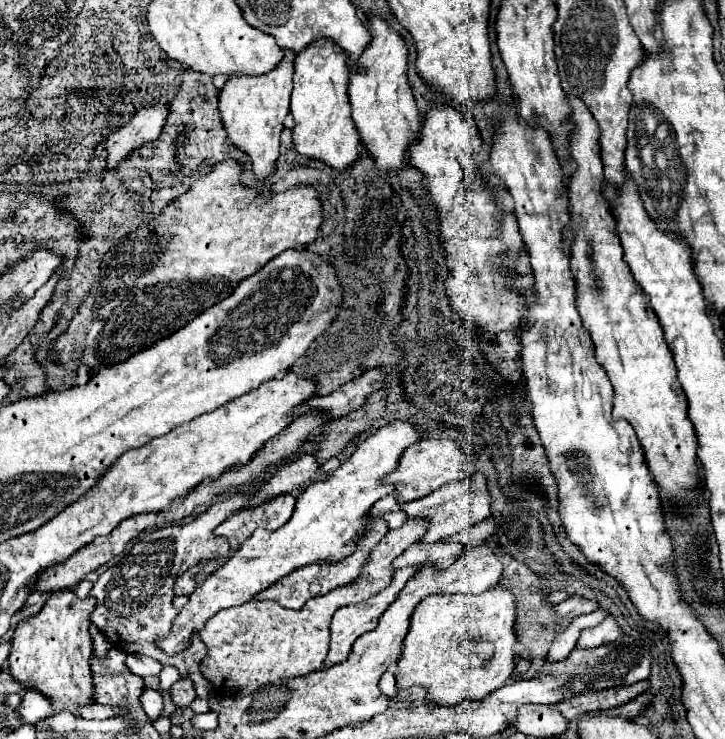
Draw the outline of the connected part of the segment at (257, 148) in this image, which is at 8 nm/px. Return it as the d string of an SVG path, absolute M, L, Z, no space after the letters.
M284 48L284 56L276 68L266 74L246 76L246 74L232 74L226 78L218 94L218 106L222 112L222 124L228 132L232 144L242 148L252 156L252 170L256 180L264 180L272 174L278 150L280 150L280 134L284 130L284 118L288 114L288 102L292 92L292 74L294 74L294 60L296 52Z

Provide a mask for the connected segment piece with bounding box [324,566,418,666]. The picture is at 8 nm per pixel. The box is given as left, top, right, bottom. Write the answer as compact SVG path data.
M416 566L400 568L400 570L394 574L392 582L390 582L382 592L378 592L378 594L374 594L374 596L370 596L370 598L366 598L366 600L362 600L362 602L358 602L358 604L350 604L350 606L344 606L344 608L338 608L338 610L336 610L336 614L332 616L332 624L330 624L330 632L332 632L330 652L328 652L328 658L326 658L324 666L332 666L332 664L336 664L336 662L346 660L346 656L348 656L348 652L350 652L350 648L352 648L352 642L354 642L360 634L370 632L370 630L374 630L374 628L378 626L378 618L384 614L384 610L390 606L390 602L394 602L394 598L400 594L400 590L406 586L406 582L408 582L416 572L418 572Z

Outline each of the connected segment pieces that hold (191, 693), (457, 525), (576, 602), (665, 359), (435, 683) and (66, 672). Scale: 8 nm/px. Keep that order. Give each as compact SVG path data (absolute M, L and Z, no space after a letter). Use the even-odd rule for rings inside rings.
M184 674L184 676L172 686L170 694L172 694L172 700L174 700L174 704L176 704L178 708L182 708L182 706L190 706L190 704L194 702L194 698L196 698L194 682L190 680L190 676Z
M450 482L442 488L438 488L436 492L428 494L426 498L420 498L420 500L414 500L414 502L404 502L402 504L402 510L408 512L408 516L412 518L428 518L430 520L430 526L428 526L428 532L424 534L422 540L440 540L440 538L450 538L478 522L482 522L484 518L490 516L490 504L492 504L492 496L490 496L490 490L484 488L482 492L464 492L462 494L462 482Z
M570 596L568 600L560 602L556 606L556 610L560 612L562 618L576 618L580 614L588 614L588 612L594 612L598 608L598 602L596 600L588 600L584 596Z
M570 102L572 114L568 124L572 132L568 136L568 156L570 162L576 164L576 170L570 174L568 180L568 208L570 208L570 224L564 230L564 240L570 242L570 270L576 280L576 294L578 294L578 312L584 322L584 328L590 332L592 342L596 346L596 360L606 370L612 386L614 386L614 418L624 418L632 424L638 434L638 440L644 448L644 458L648 470L654 474L656 484L662 488L660 496L668 504L682 504L684 500L694 498L694 488L698 484L698 462L696 462L696 434L694 426L686 412L686 394L682 386L676 382L676 366L670 348L664 342L662 326L644 294L644 290L634 282L630 268L624 262L624 252L614 234L614 216L610 212L610 204L602 196L602 160L600 160L600 146L598 146L598 124L590 110L578 102Z
M494 586L482 594L430 594L426 596L414 610L412 618L410 618L410 632L404 640L404 648L402 648L402 658L398 660L398 666L394 670L394 676L396 676L396 684L398 688L408 688L408 686L414 686L414 684L420 684L420 686L426 686L428 688L428 700L430 702L446 702L446 704L454 704L454 702L462 702L462 698L484 698L486 694L494 692L498 686L504 686L506 684L506 678L514 672L514 666L516 666L516 660L518 660L518 652L516 648L520 646L520 640L518 640L518 634L516 634L516 594L506 588L506 586Z
M58 590L46 600L38 614L22 620L14 630L12 650L8 656L10 674L28 688L34 688L52 698L56 712L68 708L70 712L78 714L76 708L92 700L92 638L88 630L94 608L96 598L80 600L74 590Z

